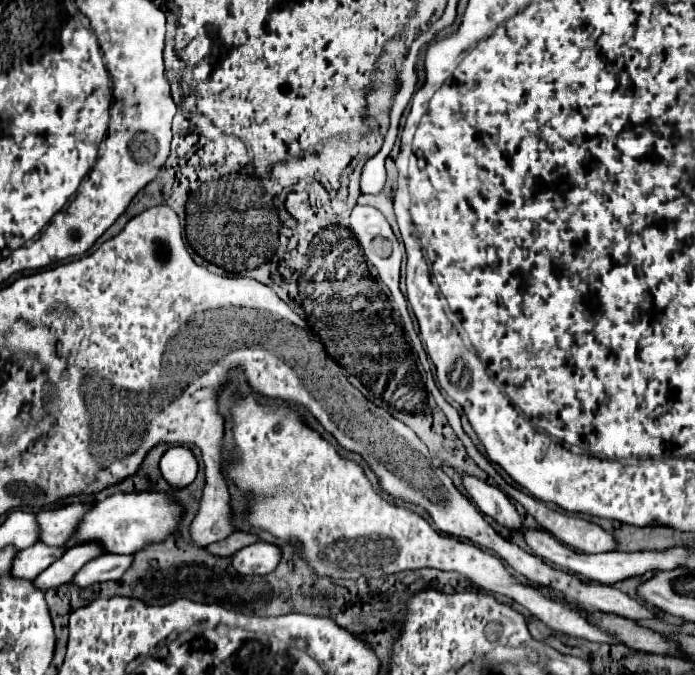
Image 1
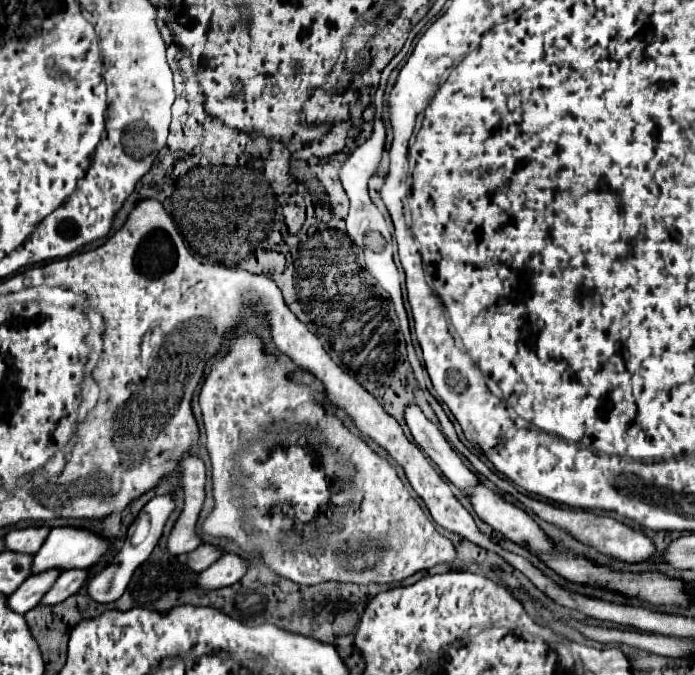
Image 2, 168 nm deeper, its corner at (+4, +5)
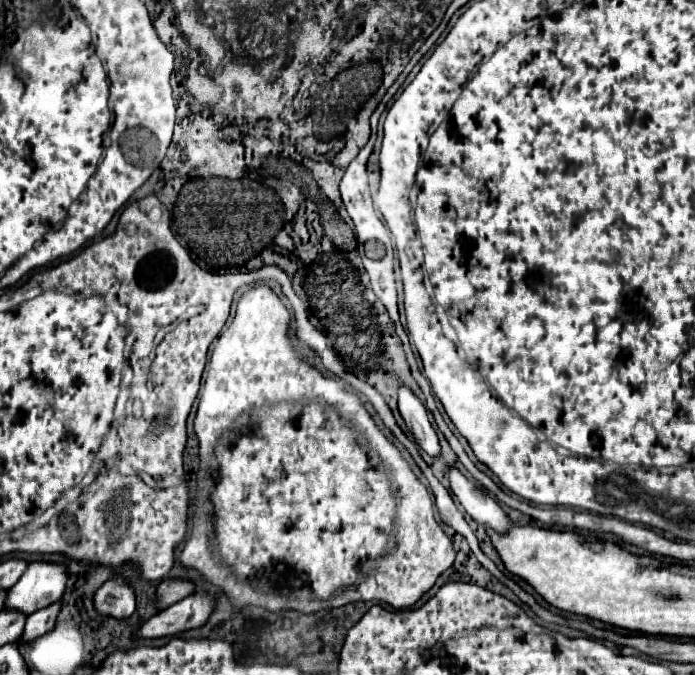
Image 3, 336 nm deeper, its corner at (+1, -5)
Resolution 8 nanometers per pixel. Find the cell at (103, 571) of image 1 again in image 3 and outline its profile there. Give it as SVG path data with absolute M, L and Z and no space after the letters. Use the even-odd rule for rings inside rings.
M61 600L53 602L51 606L45 606L41 610L35 610L33 614L29 614L27 624L25 624L25 632L23 632L23 642L31 642L33 638L39 638L41 634L53 630L55 620L61 612Z

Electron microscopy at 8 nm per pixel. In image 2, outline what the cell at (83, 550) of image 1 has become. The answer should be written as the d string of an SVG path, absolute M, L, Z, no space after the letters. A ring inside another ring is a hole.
M42 572L42 574L34 574L34 576L28 576L28 580L8 596L6 600L6 606L12 610L12 612L18 612L18 614L26 614L28 610L32 610L34 606L38 606L40 598L48 592L48 588L54 584L54 580L58 578L58 572Z

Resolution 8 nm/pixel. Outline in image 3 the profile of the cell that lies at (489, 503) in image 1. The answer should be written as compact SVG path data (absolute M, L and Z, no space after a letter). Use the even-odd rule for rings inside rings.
M405 386L399 388L399 412L413 434L413 440L421 450L425 450L433 458L441 458L441 446L437 432L433 430L429 418L427 418L427 408L423 402Z

